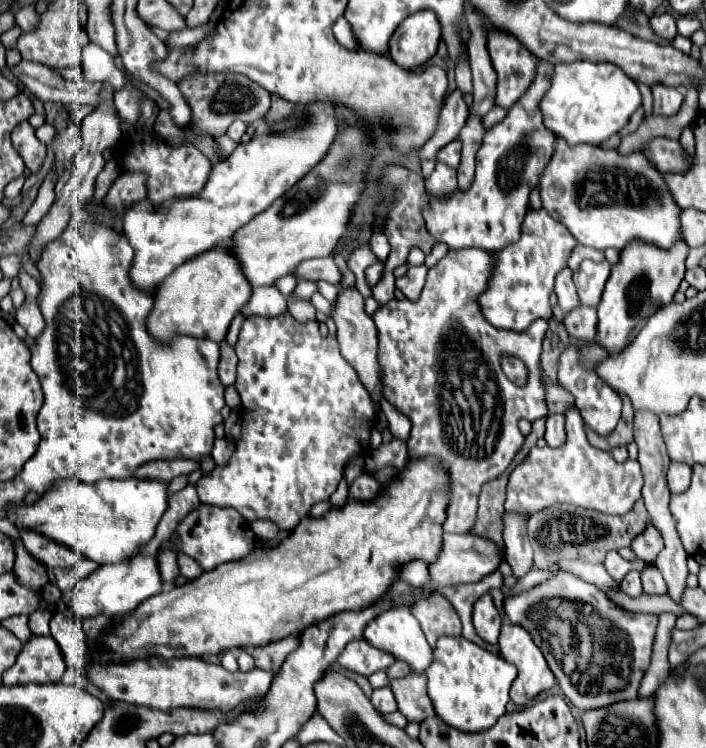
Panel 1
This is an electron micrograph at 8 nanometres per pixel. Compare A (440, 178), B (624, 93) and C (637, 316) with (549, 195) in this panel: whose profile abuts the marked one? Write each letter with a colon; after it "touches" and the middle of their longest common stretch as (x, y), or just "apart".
A: apart
B: touches (578, 143)
C: touches (651, 245)

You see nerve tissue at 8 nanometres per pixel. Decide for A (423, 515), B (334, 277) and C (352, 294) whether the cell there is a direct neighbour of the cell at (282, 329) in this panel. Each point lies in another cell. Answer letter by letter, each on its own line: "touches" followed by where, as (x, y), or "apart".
A: touches (298, 523)
B: apart
C: touches (355, 371)

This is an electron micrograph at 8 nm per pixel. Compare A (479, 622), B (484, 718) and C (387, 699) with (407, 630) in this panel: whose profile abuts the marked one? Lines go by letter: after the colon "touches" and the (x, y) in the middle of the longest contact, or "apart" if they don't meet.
A: apart
B: touches (431, 661)
C: apart

